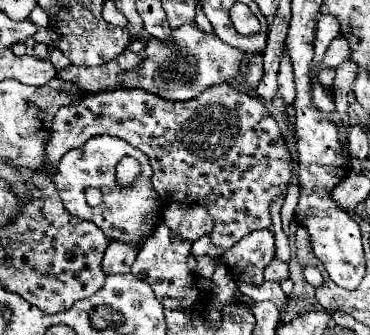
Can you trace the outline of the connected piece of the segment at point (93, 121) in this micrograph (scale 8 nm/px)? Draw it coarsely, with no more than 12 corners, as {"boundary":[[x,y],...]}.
{"boundary":[[229,83],[57,111],[47,159],[93,135],[141,149],[163,203],[209,209],[231,249],[271,227],[293,155]]}

